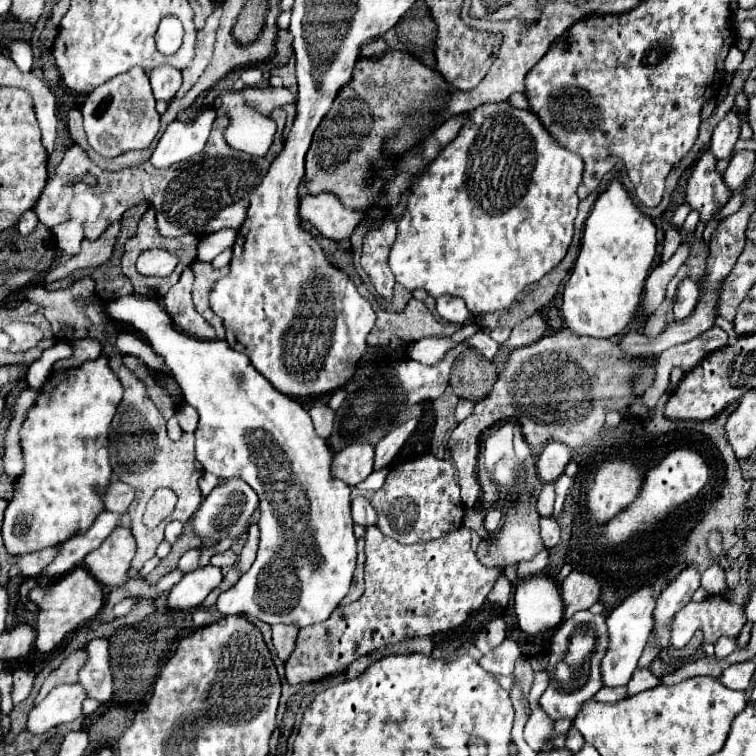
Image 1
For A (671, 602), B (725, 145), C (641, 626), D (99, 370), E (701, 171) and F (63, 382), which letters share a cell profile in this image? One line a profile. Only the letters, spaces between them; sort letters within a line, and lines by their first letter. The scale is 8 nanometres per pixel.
A
B
C
D F
E

